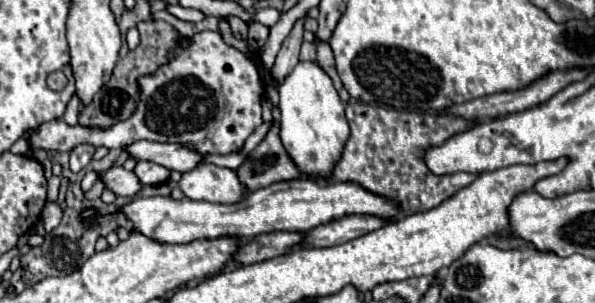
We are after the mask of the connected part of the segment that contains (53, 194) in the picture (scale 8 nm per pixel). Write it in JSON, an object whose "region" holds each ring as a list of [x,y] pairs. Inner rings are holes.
{"region":[[[51,176],[47,180],[47,200],[56,202],[58,199],[59,188],[61,184],[61,176]]]}

